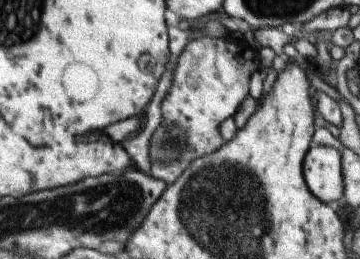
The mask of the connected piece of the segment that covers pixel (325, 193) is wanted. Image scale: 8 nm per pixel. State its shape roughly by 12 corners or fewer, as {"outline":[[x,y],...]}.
{"outline":[[309,146],[307,189],[328,204],[343,196],[341,153]]}

